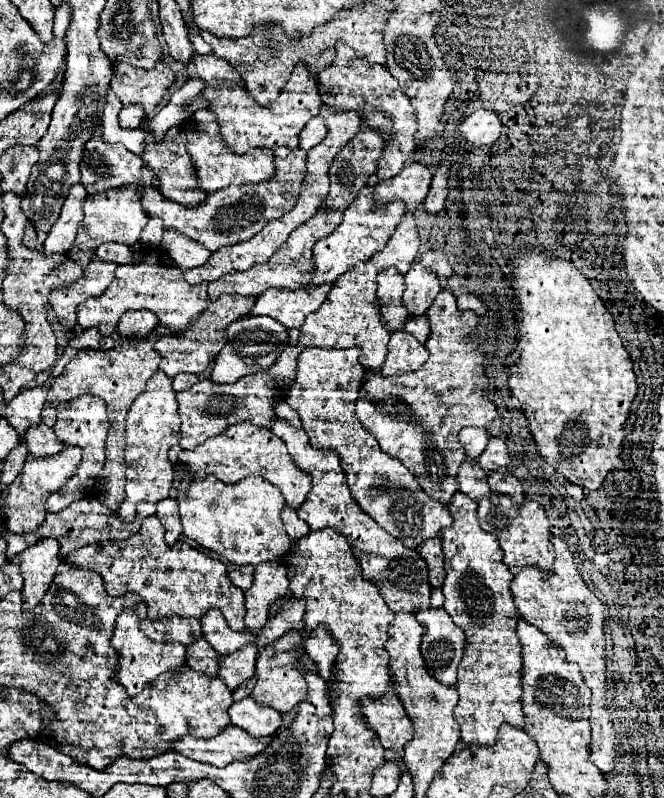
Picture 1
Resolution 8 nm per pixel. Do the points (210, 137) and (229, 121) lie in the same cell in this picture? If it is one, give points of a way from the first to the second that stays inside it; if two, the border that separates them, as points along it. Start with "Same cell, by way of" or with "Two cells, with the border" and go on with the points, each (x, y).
Two cells, with the border (209, 108), (210, 111), (217, 115), (224, 143), (234, 153), (244, 154), (257, 148), (269, 151), (274, 150)

